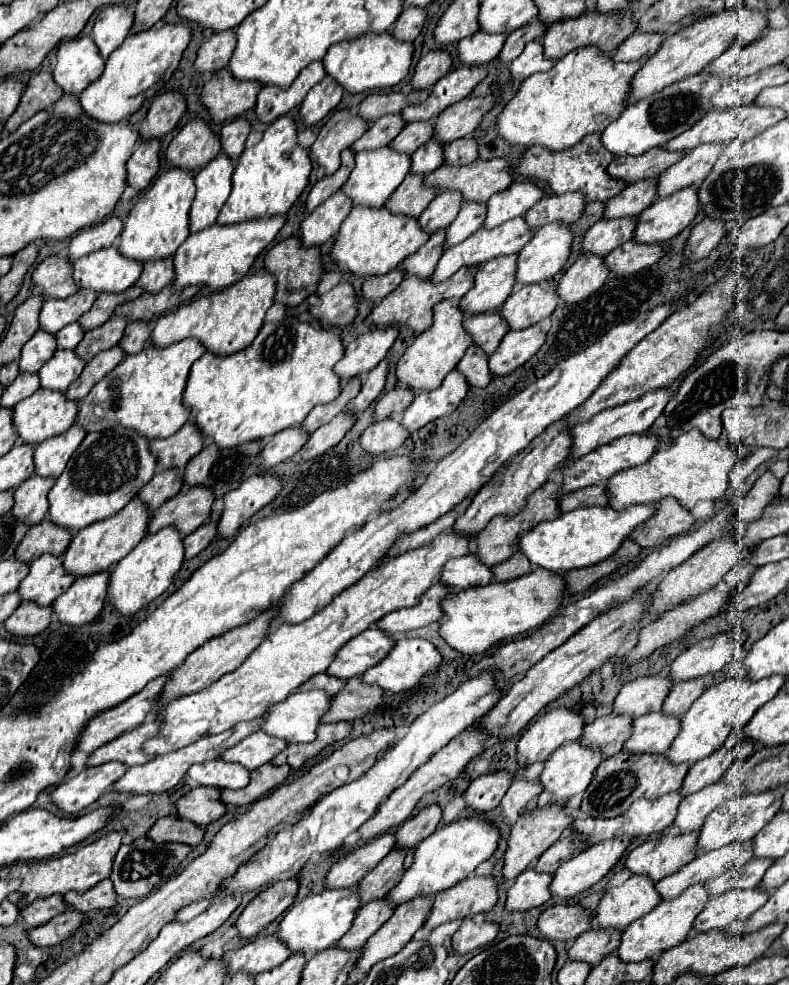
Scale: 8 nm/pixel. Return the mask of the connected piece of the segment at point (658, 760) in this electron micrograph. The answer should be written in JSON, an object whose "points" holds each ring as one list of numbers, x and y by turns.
{"points":[[617,752,615,756,603,760,583,794,581,810,593,818,615,818,637,800,637,798,659,798,663,794,681,788,689,764,673,764,665,754,633,754]]}

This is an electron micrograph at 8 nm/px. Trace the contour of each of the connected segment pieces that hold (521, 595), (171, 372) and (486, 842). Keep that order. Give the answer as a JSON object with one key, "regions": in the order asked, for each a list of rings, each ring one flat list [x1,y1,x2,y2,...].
{"regions":[[[541,568,507,582,491,582,487,586,461,590,459,594,449,592,441,602,445,618,441,622,439,636,461,654,483,654,505,638,513,638,541,626,559,610,563,596,557,574]],[[185,338,165,348,149,346,137,354,125,356,125,360,115,366,103,380,99,380,93,390,81,400,77,424,87,432,107,430,113,426,135,428,149,440,175,434,191,416,183,404,183,390,187,386,189,370,193,362,205,352,207,348,199,340]],[[459,818,447,826,441,826,415,848,413,866,403,874,401,882,389,892,389,902,403,904,415,896,437,894,445,888,455,886,497,850,499,836,499,828,483,818]]]}

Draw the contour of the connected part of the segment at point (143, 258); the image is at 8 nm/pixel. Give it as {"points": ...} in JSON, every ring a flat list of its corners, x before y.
{"points":[[169,168,155,178,155,182,143,192,143,196,129,212,119,240,123,256,129,256,139,262,149,262,173,256,177,252,177,248,189,236,189,208,195,198,193,178,195,174,183,168]]}

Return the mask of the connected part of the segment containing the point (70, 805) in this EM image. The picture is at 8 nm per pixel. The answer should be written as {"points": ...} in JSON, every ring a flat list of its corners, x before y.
{"points":[[105,762,95,768,85,768,75,778,67,778,51,792,51,802,65,814,77,814,95,802,101,792,109,790,121,774,125,774,121,762]]}

